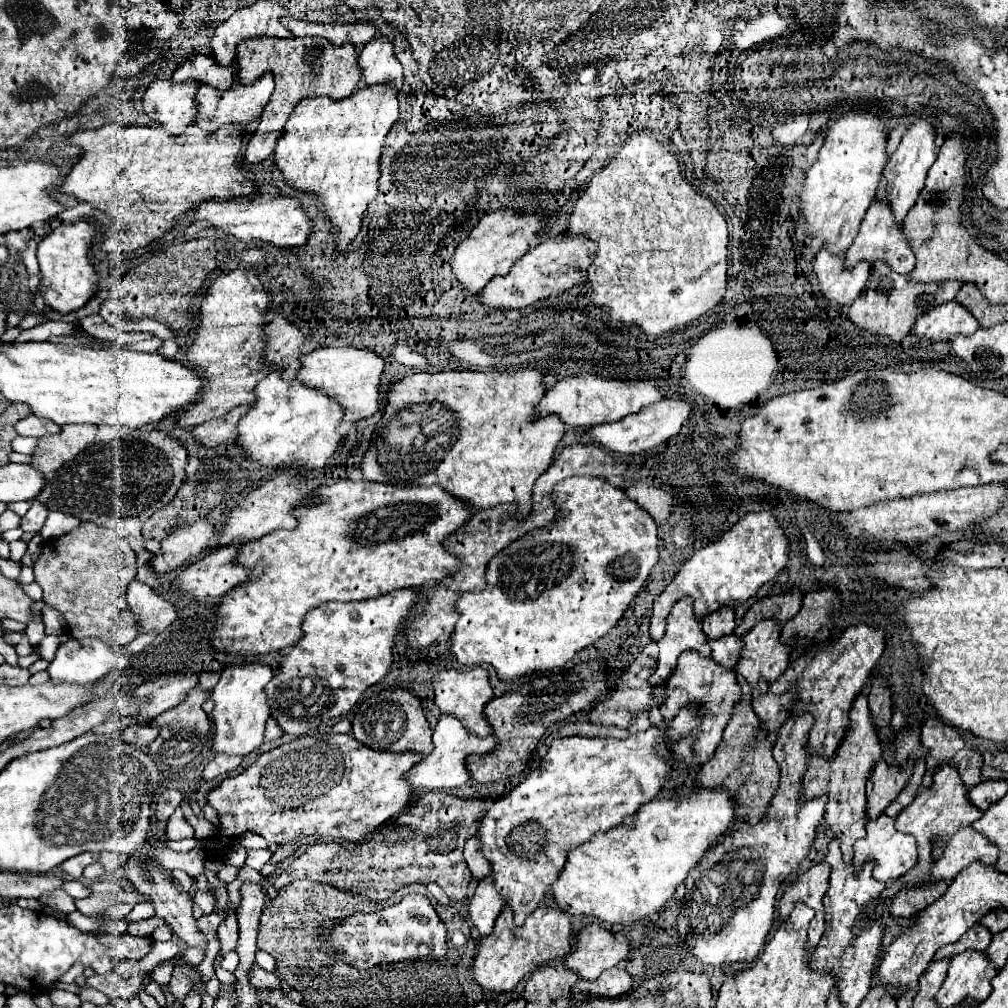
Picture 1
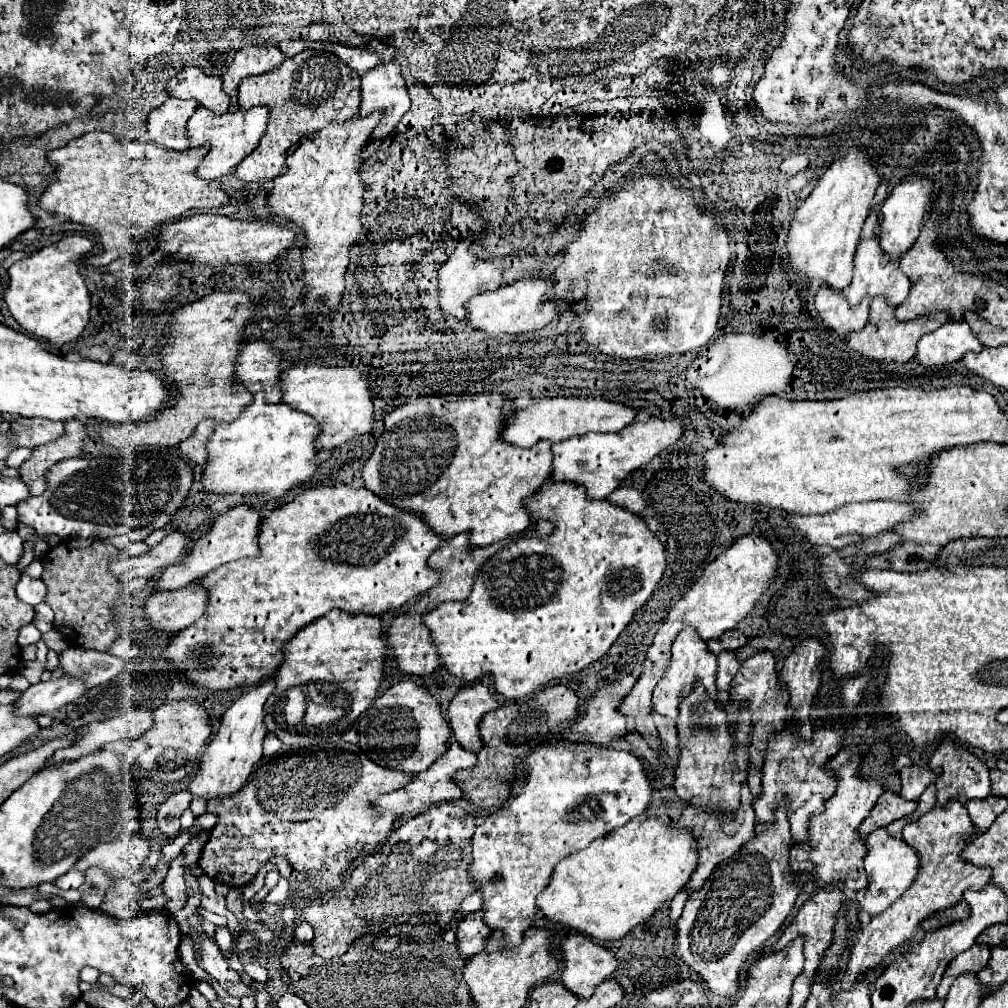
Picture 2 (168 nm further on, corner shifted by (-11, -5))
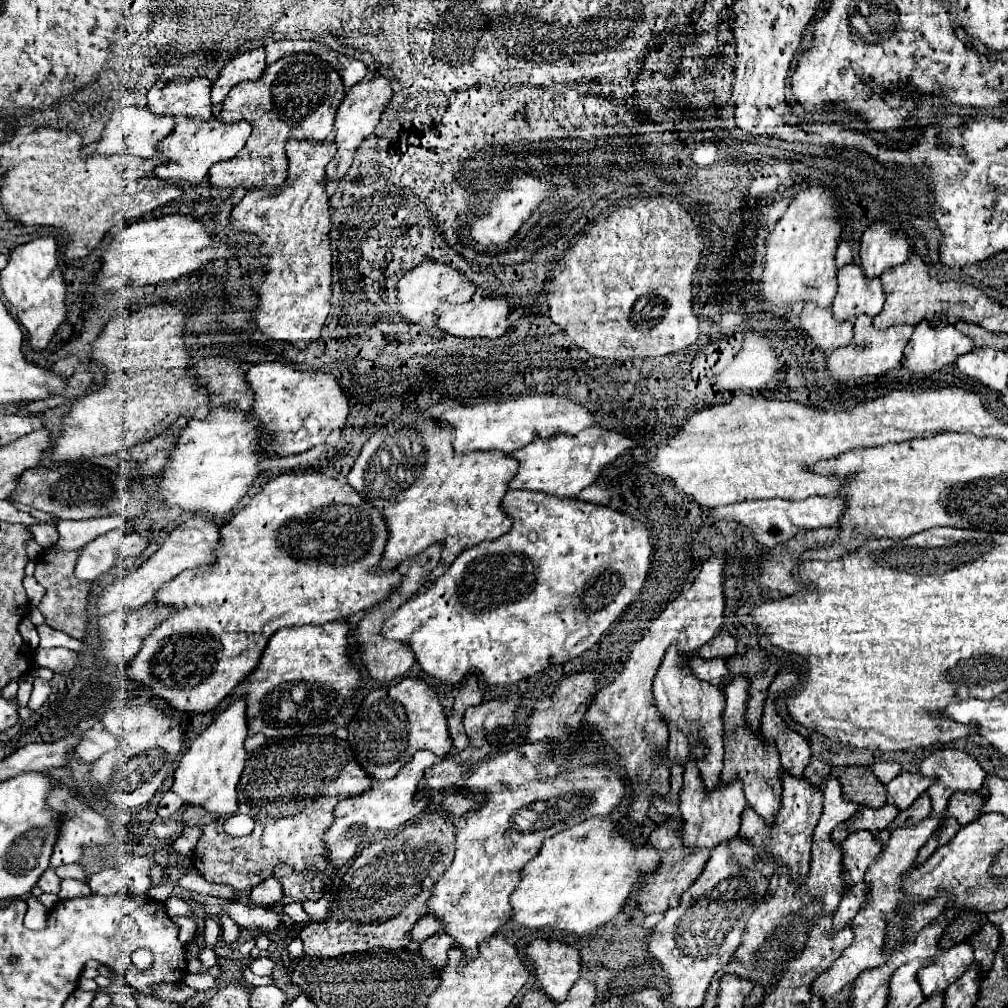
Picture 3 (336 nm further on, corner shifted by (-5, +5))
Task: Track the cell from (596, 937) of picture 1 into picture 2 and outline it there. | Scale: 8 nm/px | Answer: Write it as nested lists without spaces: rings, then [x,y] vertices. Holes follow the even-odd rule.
[[[570,935],[562,941],[564,949],[564,971],[562,985],[574,995],[588,999],[596,985],[606,981],[618,967],[614,953],[588,935]]]

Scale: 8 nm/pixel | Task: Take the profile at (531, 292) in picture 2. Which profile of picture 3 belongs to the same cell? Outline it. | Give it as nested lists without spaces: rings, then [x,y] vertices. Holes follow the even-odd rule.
[[[474,297],[468,303],[460,305],[440,305],[434,313],[438,319],[438,329],[464,339],[474,337],[500,337],[508,331],[508,301],[504,297]]]

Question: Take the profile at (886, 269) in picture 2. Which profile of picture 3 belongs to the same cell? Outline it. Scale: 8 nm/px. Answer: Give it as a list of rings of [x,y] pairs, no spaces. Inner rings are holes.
[[[846,265],[838,271],[838,293],[832,303],[836,321],[854,321],[858,315],[876,317],[884,305],[884,291],[878,279],[866,279],[860,265]]]

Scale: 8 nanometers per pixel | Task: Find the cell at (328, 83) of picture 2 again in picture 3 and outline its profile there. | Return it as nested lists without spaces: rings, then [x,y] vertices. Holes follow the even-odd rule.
[[[310,53],[288,55],[268,65],[262,79],[236,85],[222,103],[220,121],[248,121],[252,133],[244,149],[230,161],[216,163],[208,171],[208,183],[214,189],[278,189],[288,177],[288,159],[284,145],[292,139],[326,141],[334,129],[336,109],[344,99],[340,75],[320,57]]]

